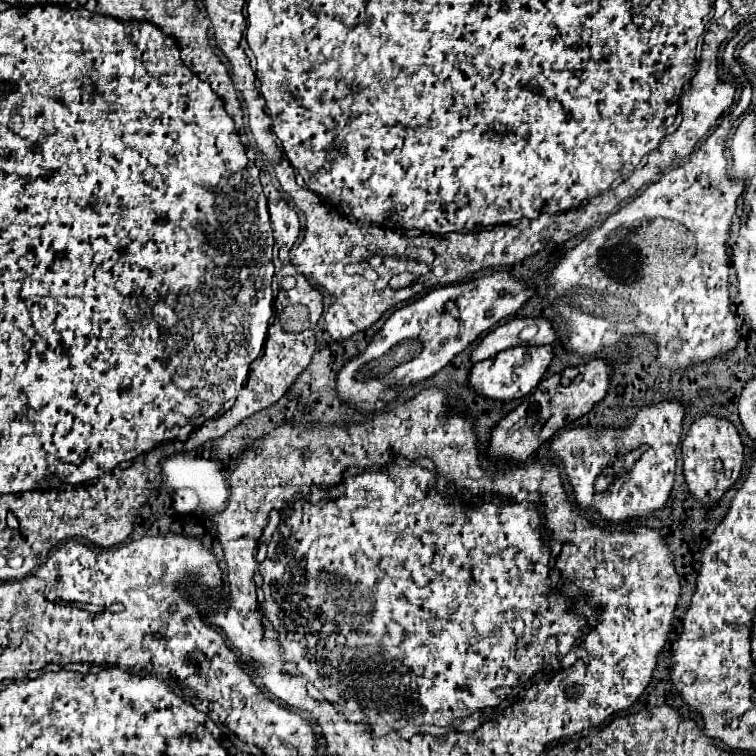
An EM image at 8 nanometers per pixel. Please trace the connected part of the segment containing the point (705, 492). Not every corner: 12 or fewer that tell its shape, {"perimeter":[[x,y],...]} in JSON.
{"perimeter":[[726,418],[694,420],[682,442],[690,494],[706,506],[736,482],[744,444]]}

